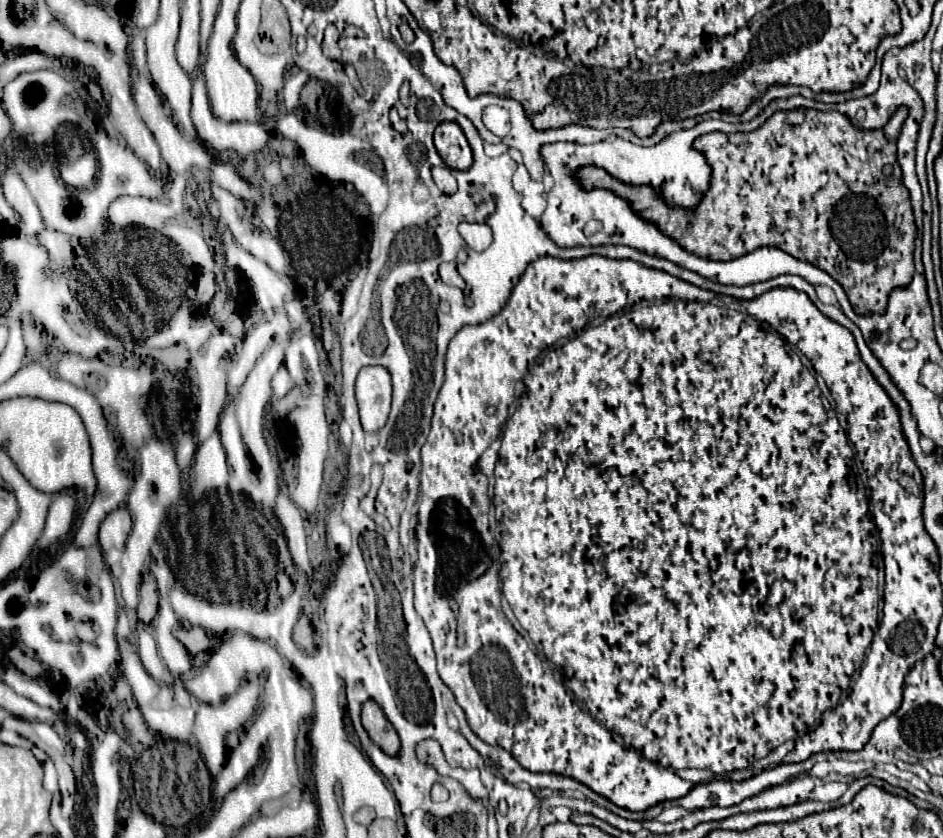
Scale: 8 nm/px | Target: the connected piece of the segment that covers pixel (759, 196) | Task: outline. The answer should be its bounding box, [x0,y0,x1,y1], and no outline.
[573,107,917,315]

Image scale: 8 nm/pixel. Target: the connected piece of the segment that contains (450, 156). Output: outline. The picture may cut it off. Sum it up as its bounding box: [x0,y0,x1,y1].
[433,123,473,171]

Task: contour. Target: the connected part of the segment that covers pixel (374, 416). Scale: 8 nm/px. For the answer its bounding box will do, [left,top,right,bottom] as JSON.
[355,367,391,433]

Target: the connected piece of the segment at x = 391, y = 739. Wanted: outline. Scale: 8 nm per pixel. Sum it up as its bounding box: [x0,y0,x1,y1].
[361,701,401,757]

